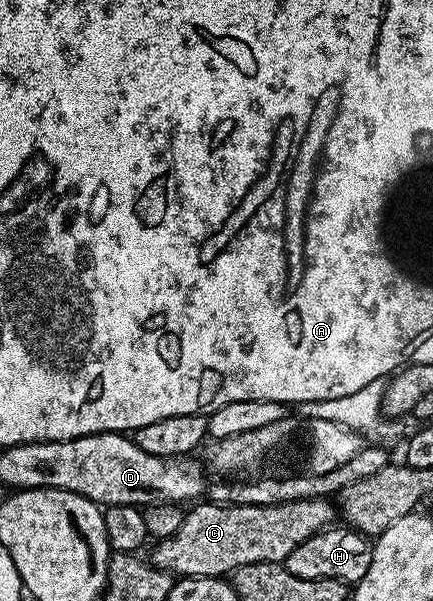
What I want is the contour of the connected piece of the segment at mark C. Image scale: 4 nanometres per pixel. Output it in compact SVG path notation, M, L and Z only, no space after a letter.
M308 497L305 501L288 501L278 505L226 505L224 503L197 503L186 512L182 526L175 535L154 544L151 560L156 569L183 577L225 577L232 575L247 563L283 563L299 543L311 539L334 524L335 505L324 497Z

